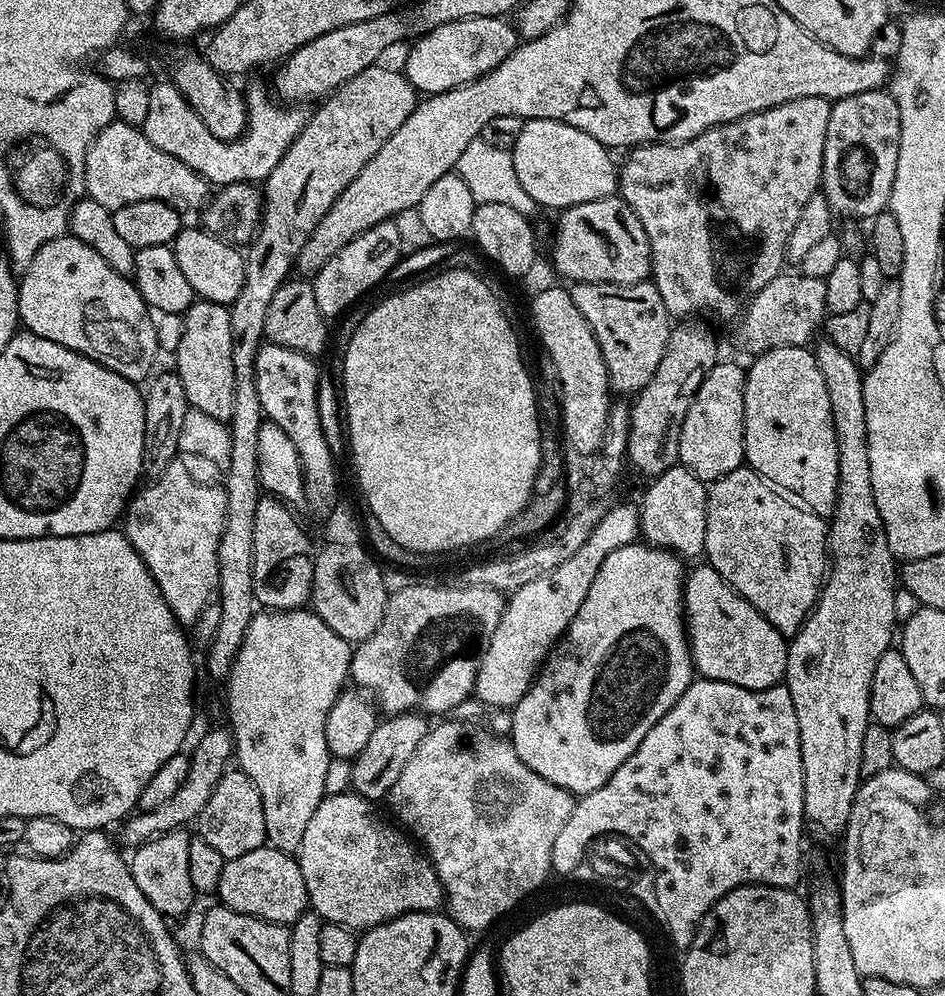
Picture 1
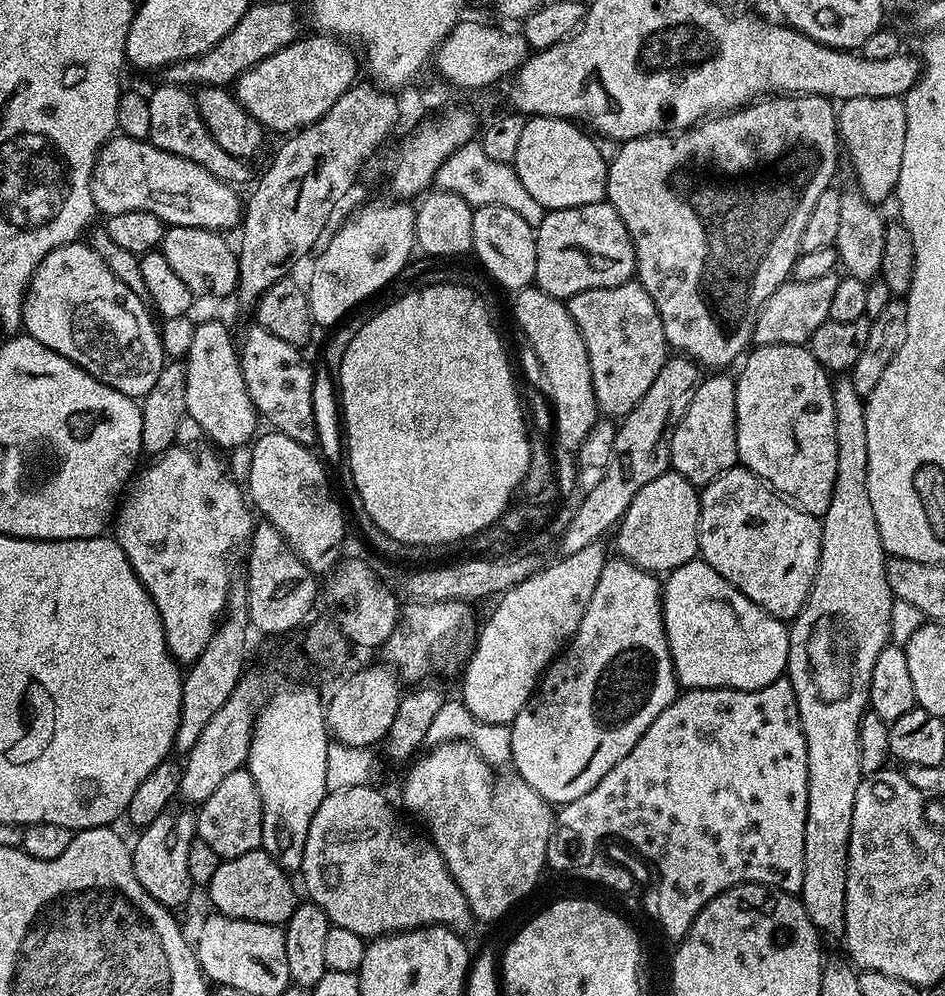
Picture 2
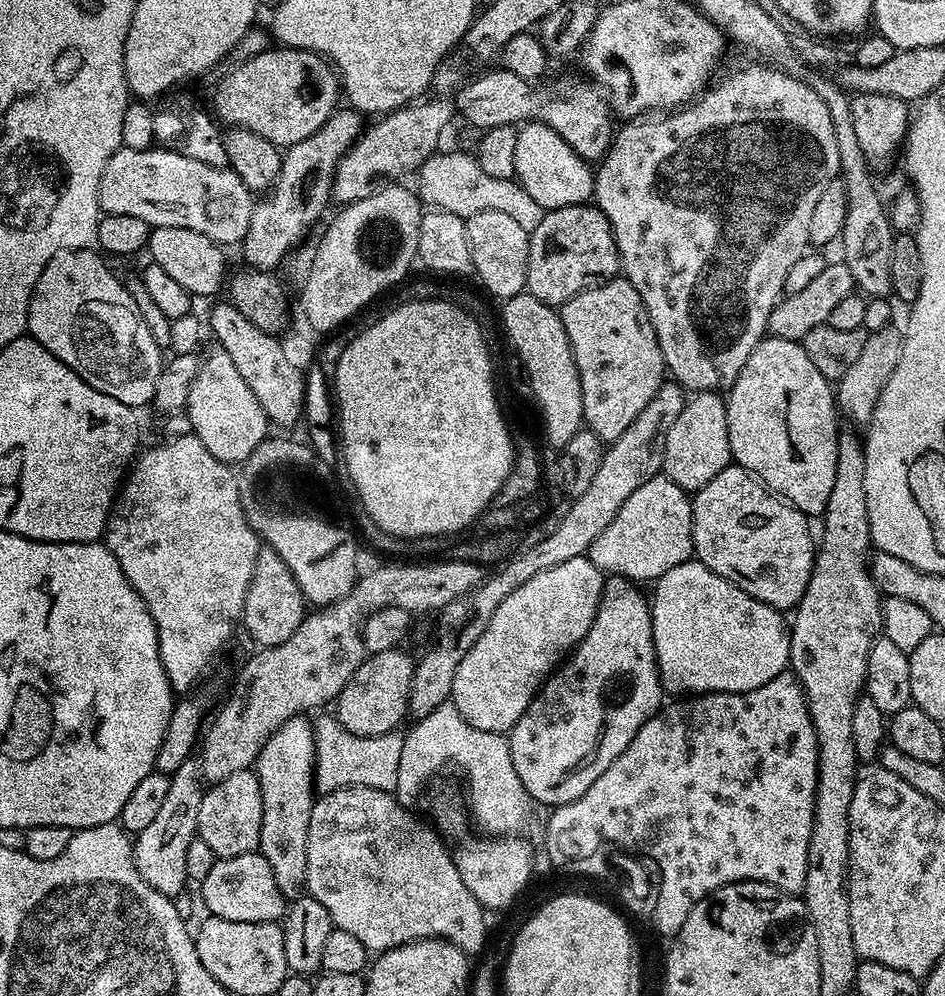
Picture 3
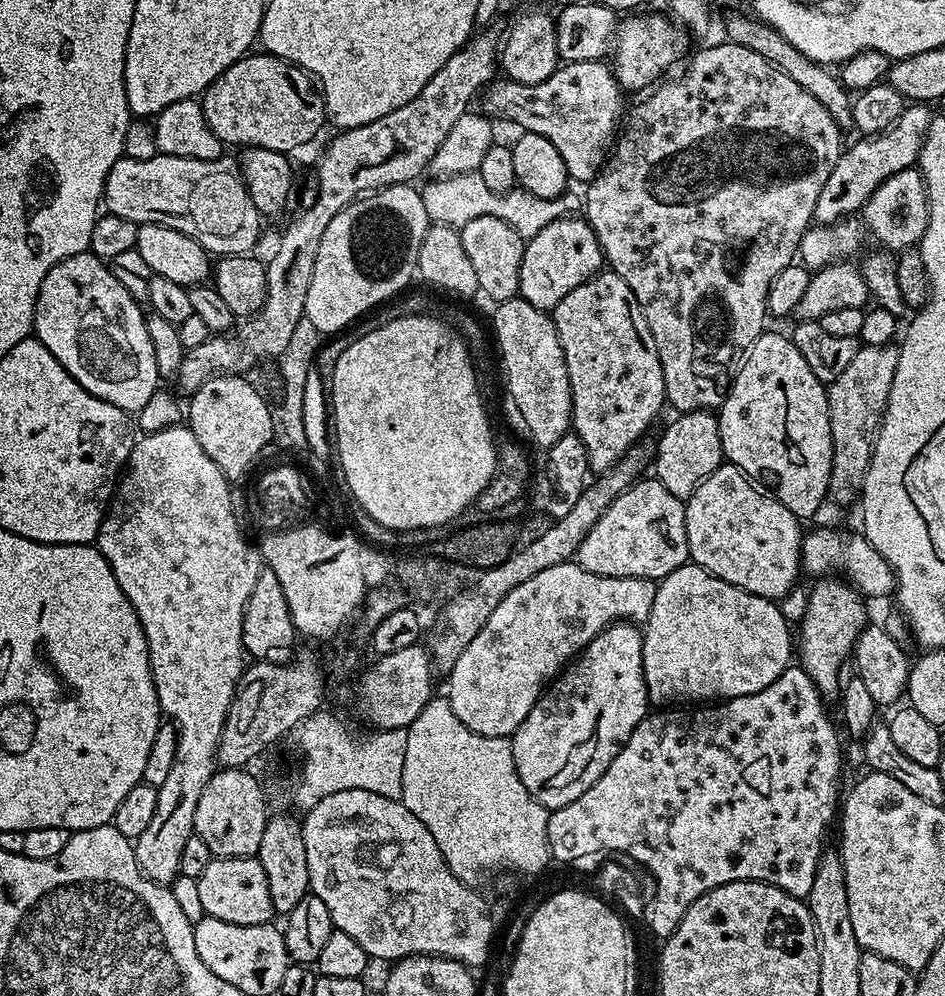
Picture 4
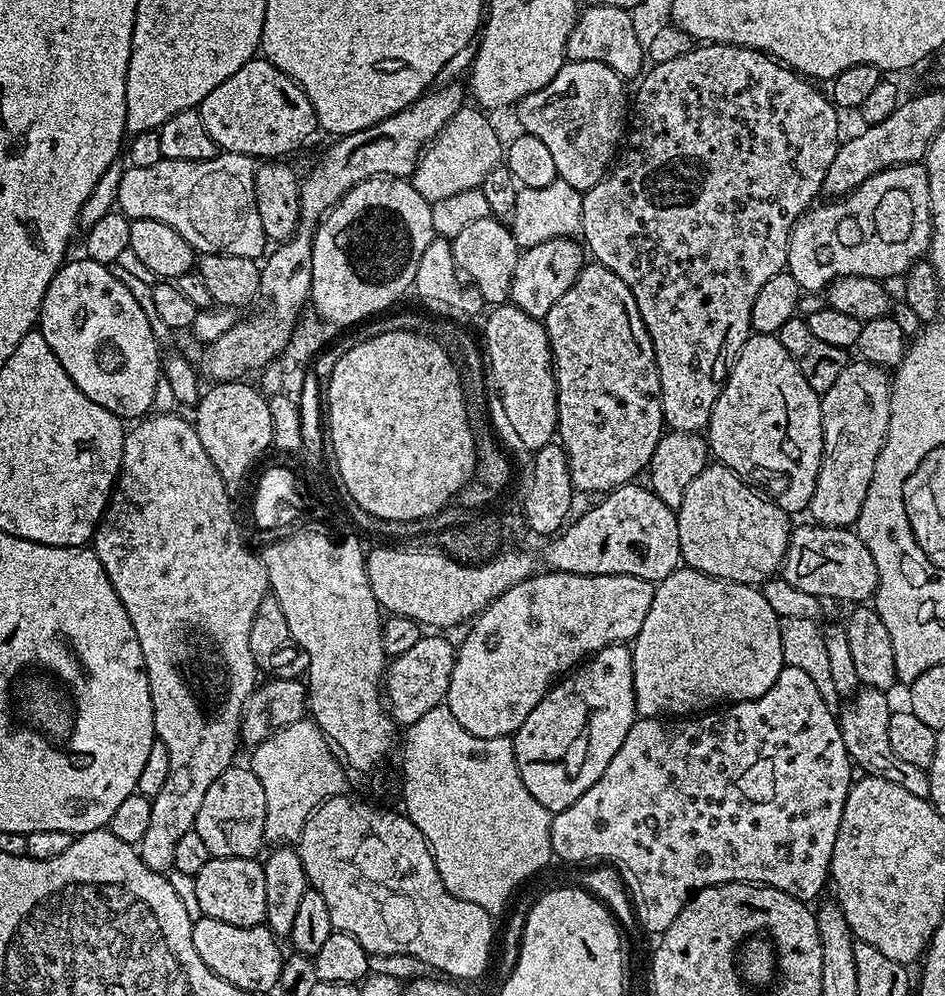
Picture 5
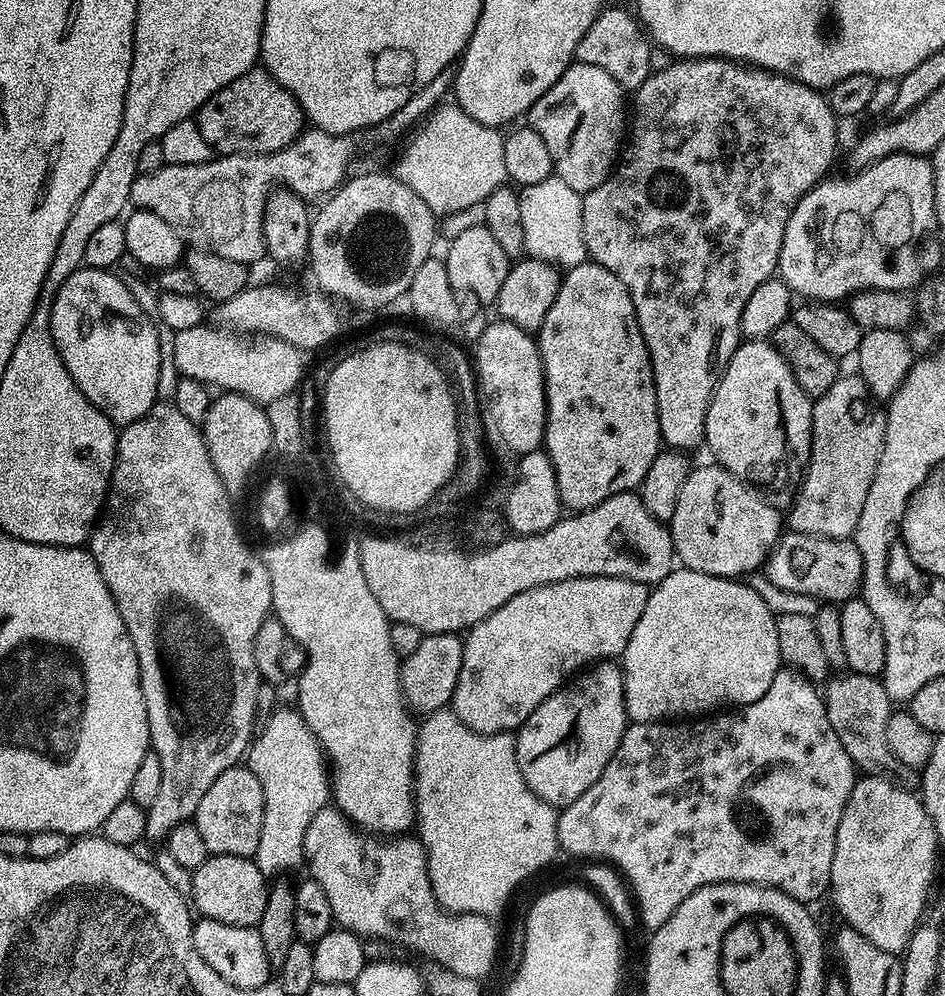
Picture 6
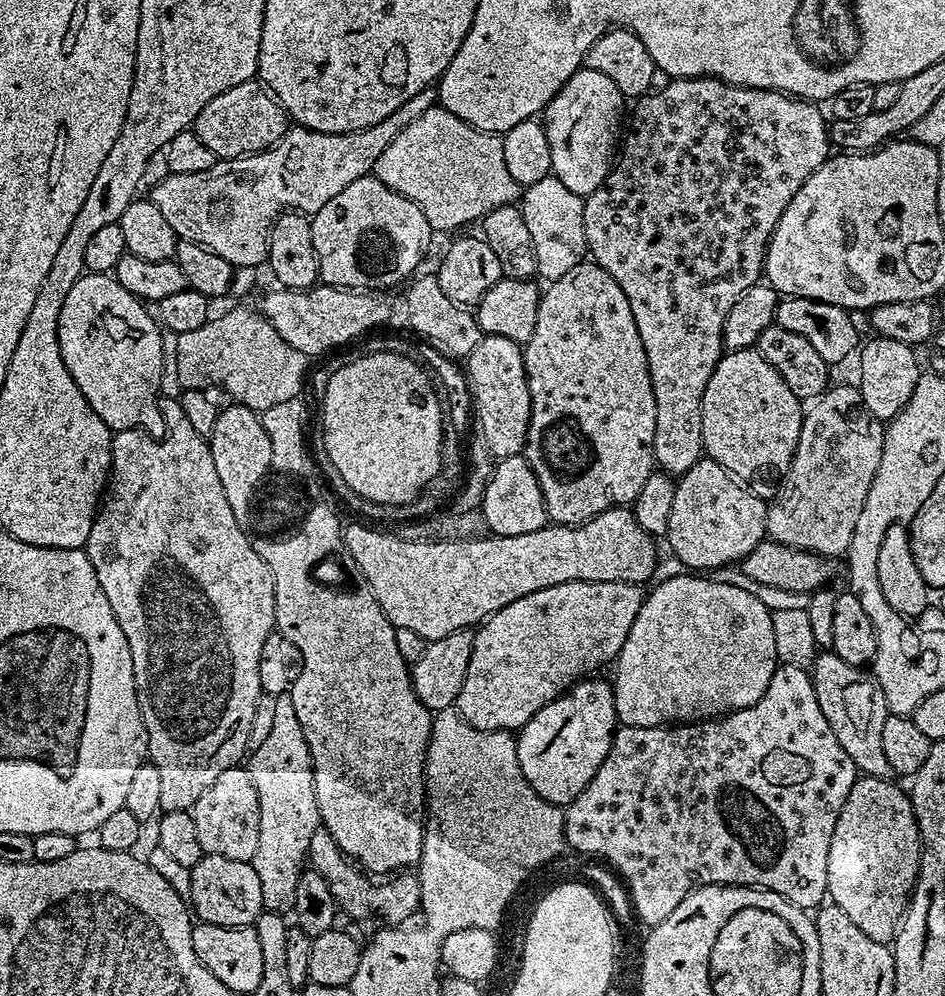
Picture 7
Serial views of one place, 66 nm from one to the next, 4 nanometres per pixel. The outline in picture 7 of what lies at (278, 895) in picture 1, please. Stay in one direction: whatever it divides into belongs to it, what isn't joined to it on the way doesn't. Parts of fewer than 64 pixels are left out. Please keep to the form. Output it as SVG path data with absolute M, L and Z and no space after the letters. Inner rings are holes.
M206 854L190 869L189 876L192 877L188 880L187 895L197 921L227 928L246 928L255 925L255 920L265 911L261 883L251 862Z

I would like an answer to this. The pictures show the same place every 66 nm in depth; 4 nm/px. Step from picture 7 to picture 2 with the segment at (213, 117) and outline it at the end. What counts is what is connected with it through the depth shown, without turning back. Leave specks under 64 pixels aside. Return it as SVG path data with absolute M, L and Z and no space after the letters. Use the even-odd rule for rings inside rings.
M315 35L308 36L305 40L303 38L295 39L285 48L270 54L269 57L246 70L237 77L234 83L236 101L269 133L299 132L306 125L313 124L318 118L322 118L322 114L326 114L326 110L330 110L330 106L334 106L334 102L338 102L338 98L342 98L342 94L346 94L346 90L357 83L356 56L347 48L349 45L343 39L335 36Z

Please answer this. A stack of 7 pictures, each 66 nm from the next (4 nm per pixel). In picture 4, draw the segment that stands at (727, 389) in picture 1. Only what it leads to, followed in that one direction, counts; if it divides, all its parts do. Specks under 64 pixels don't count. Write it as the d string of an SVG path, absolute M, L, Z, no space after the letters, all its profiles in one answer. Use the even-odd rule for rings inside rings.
M711 411L681 412L675 417L673 424L664 428L660 441L654 448L654 468L656 464L655 479L670 490L680 500L687 501L694 490L708 477L725 463L722 450L722 438L720 437L719 419Z

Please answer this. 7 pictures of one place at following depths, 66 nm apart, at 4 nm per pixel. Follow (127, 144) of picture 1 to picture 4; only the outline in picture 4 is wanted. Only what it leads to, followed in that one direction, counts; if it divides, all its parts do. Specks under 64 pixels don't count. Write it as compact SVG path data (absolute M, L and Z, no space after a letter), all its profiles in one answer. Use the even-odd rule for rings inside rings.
M157 154L154 158L130 158L121 156L104 180L102 204L111 215L126 218L136 225L161 224L170 226L190 238L194 238L213 257L242 256L251 253L260 240L260 212L250 202L250 194L244 185L240 165L235 159L195 160L185 156Z

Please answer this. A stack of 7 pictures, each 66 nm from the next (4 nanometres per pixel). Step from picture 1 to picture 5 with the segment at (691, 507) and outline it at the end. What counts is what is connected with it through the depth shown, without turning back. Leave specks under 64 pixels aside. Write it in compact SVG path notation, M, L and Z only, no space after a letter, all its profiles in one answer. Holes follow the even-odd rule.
M640 482L624 484L601 500L604 500L601 504L582 513L576 521L573 519L559 535L547 541L549 544L544 552L544 560L551 571L577 572L583 576L637 576L659 582L681 567L676 509L666 506L666 502L662 502L662 498L658 498L651 488Z

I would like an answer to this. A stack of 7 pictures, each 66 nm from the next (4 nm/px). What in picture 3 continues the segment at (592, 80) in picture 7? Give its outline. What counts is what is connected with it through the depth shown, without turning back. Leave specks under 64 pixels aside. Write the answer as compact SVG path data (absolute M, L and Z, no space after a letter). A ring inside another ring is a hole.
M498 68L472 82L465 81L453 95L453 104L457 115L476 127L476 130L529 122L548 125L580 157L596 162L608 151L614 127L610 124L612 114L603 93L591 81L585 81L576 80L572 86L561 89L536 88L540 86L508 69Z

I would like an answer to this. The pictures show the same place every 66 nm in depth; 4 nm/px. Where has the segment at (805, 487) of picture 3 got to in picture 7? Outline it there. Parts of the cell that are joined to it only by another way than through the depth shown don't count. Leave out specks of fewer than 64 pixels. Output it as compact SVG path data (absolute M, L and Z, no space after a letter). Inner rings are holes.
M755 347L737 348L735 350L725 351L704 391L704 401L702 402L702 442L704 443L704 452L706 453L707 459L718 462L730 475L735 476L737 480L743 482L745 485L751 486L753 489L760 490L760 487L767 482L768 476L775 474L776 468L784 470L791 464L794 454L796 453L798 440L802 434L804 414L805 409L802 407L800 397L794 394L794 390L790 390L790 386L786 386L782 374L780 374L776 367Z

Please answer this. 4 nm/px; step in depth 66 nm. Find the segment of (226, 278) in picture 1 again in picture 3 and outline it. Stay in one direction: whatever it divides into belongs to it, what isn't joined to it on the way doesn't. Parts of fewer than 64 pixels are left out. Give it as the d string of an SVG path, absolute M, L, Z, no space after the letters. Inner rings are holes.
M182 226L152 228L148 233L146 252L152 255L149 256L151 263L162 266L162 270L166 270L166 274L176 279L182 290L194 298L212 296L219 288L221 291L225 287L226 273L229 271L228 260L224 257L225 249L206 238L206 234L198 234L198 230L186 230Z

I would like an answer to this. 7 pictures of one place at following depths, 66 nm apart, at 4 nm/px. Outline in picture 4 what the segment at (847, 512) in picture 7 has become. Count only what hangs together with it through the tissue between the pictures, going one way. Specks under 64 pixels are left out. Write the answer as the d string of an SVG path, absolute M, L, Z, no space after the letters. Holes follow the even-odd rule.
M864 344L854 354L850 366L832 384L827 385L828 413L832 431L832 473L828 483L828 495L840 504L848 504L861 491L864 475L872 457L872 445L876 433L884 421L884 411L890 398L890 386L894 382L894 370L898 370L899 347L891 344Z

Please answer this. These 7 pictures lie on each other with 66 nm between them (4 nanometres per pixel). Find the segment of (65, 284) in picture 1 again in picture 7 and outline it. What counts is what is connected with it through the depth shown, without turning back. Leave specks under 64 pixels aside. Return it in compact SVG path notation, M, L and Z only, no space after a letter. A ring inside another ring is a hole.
M85 271L84 275L78 278L78 282L74 282L74 286L70 286L70 294L66 294L66 302L62 302L62 314L58 314L58 346L62 350L62 362L66 362L66 370L70 370L70 378L74 378L74 382L78 382L78 390L82 390L86 402L90 402L94 414L98 414L98 418L102 418L102 422L106 422L106 426L111 428L113 433L125 432L127 428L138 428L143 429L153 438L160 438L166 431L164 415L160 413L158 403L160 383L162 382L162 338L160 337L162 328L157 317L149 309L148 313L144 308L147 308L145 301L130 294L130 290L126 290L126 286L118 283L115 275Z

